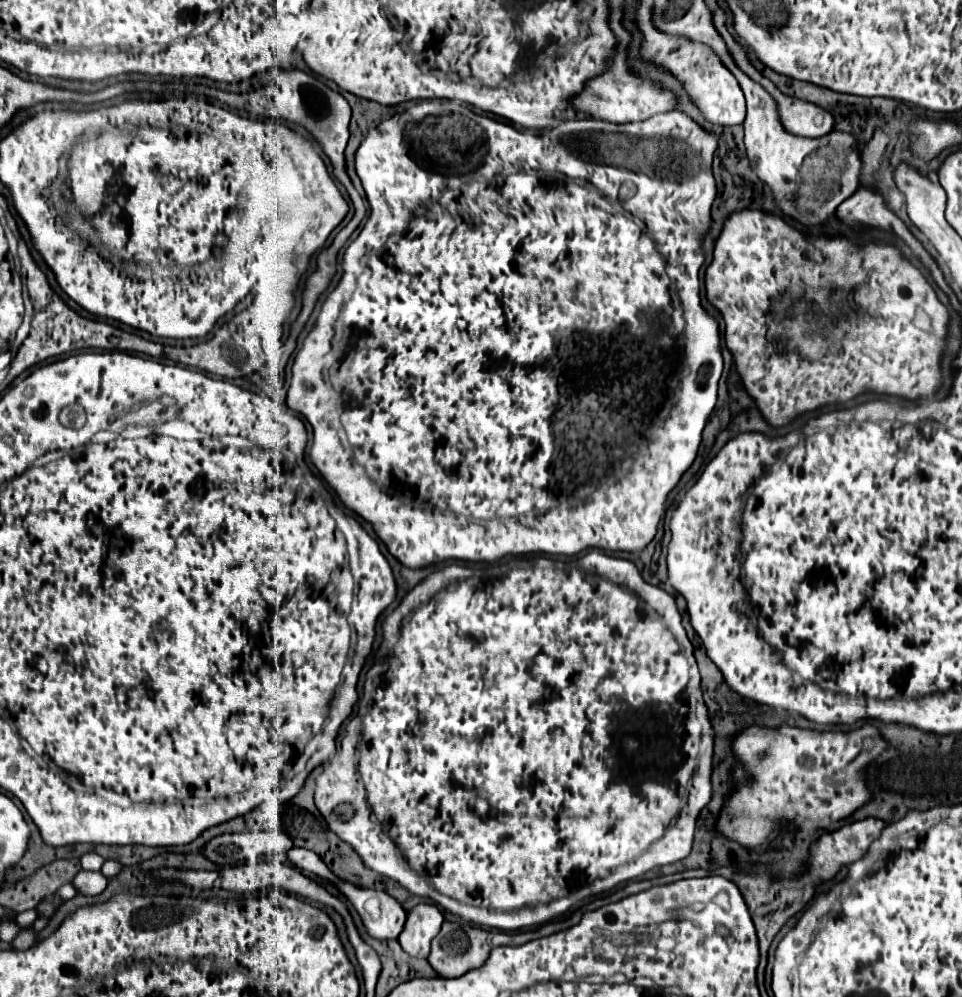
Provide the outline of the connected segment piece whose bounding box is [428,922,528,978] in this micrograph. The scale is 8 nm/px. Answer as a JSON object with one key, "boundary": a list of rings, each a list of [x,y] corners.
{"boundary":[[[444,922],[440,934],[432,942],[432,954],[428,956],[428,962],[440,976],[444,976],[444,978],[458,978],[458,976],[464,976],[468,970],[484,966],[484,962],[488,960],[492,948],[524,944],[524,942],[528,942],[526,936],[528,934],[524,934],[524,932],[514,932],[514,934],[508,934],[508,932],[488,932],[488,930],[480,930],[480,928],[466,926],[466,924]]]}

